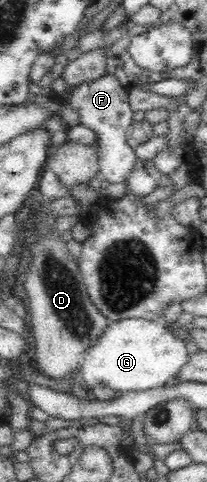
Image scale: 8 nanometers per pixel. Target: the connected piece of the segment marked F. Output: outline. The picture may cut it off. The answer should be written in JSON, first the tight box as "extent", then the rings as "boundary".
{"extent":[51,74,139,184],"boundary":[[[107,74],[90,80],[85,87],[68,88],[61,77],[51,86],[55,91],[56,98],[65,95],[72,109],[79,113],[80,122],[95,133],[96,141],[93,145],[98,156],[101,180],[111,184],[127,184],[127,178],[129,178],[135,162],[139,159],[136,155],[136,149],[127,143],[127,137],[125,137],[127,128],[134,121],[133,111],[129,107],[127,88],[121,86],[121,83],[114,76]]]}

